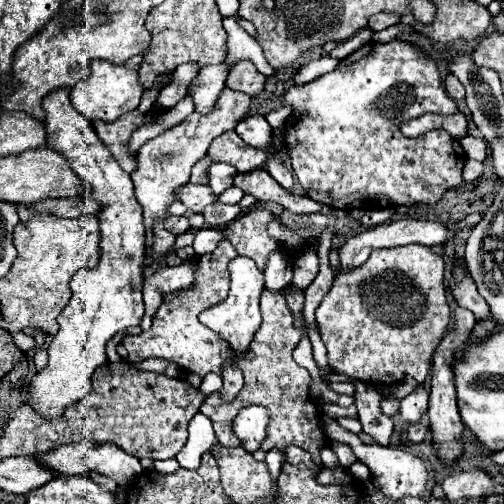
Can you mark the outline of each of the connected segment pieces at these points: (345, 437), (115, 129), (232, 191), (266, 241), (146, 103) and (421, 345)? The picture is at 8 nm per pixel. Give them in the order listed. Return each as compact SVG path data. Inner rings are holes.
M322 416L320 428L322 428L322 432L326 434L328 440L350 444L354 454L358 456L358 460L370 468L372 478L370 478L370 482L366 482L366 492L368 494L372 494L374 490L380 490L392 500L402 500L402 496L418 496L420 498L424 494L426 482L428 482L428 472L426 472L426 466L424 466L424 462L420 458L416 458L416 456L412 456L408 452L396 450L396 448L386 448L386 446L378 446L378 444L362 444L362 440L356 434L342 428L330 416Z
M152 110L148 114L140 114L140 112L128 112L124 116L120 116L114 122L94 122L94 130L98 134L98 138L106 144L106 148L112 152L112 156L118 160L120 168L126 172L136 170L136 158L130 156L128 152L128 140L130 134L144 122L152 120L156 114L160 114L162 110Z
M232 186L232 188L228 188L228 190L226 190L218 200L220 200L220 202L224 202L224 204L238 204L242 196L244 196L244 192L242 192L240 188Z
M256 206L256 210L250 210L242 214L240 218L236 218L234 222L230 222L228 226L224 226L222 232L224 232L224 238L232 242L232 246L236 248L240 256L248 256L256 262L260 272L264 272L268 256L272 252L282 252L288 258L292 258L292 256L302 254L306 248L318 250L318 242L316 242L318 234L312 234L310 240L306 240L302 248L288 250L282 240L268 234L268 224L272 220L274 216L270 210L266 210L264 206Z
M152 88L152 90L146 90L144 92L144 96L142 96L142 102L140 102L140 106L138 106L137 110L141 113L146 113L150 108L152 108L152 104L154 104L154 100L158 98L158 88Z
M420 244L376 250L356 272L334 280L316 310L316 322L328 350L328 364L334 370L370 386L394 386L406 376L424 382L430 372L430 358L450 322L450 306L444 290L444 258Z

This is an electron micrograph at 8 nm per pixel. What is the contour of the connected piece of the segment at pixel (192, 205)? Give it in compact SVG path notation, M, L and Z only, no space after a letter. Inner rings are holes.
M184 184L180 192L176 192L176 200L180 200L188 210L200 214L210 202L214 202L214 194L210 192L208 186L198 186L198 184Z

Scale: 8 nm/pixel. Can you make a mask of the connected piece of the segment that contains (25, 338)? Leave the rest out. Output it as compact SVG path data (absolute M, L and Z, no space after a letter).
M24 332L14 334L14 344L16 344L20 350L24 350L24 352L28 352L28 350L32 350L32 348L36 346L34 338L32 338L32 336L28 336L28 334L24 334Z

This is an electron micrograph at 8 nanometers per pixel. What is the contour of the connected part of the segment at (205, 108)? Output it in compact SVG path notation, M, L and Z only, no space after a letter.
M226 64L220 66L204 66L196 74L196 78L190 82L188 92L192 92L192 100L196 106L196 112L202 116L208 116L224 90L224 80L226 80Z

